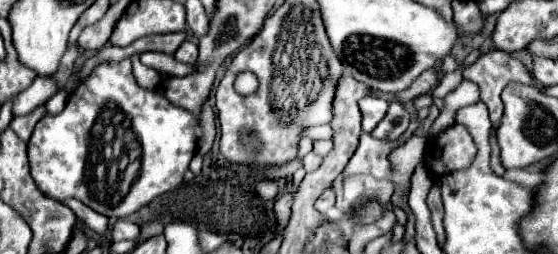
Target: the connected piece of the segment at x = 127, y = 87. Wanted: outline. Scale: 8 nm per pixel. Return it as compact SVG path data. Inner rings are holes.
M125 58L125 60L121 60L121 62L109 62L109 64L107 64L107 62L101 62L101 64L97 64L97 66L93 68L93 72L69 94L67 104L65 104L65 108L63 108L61 114L55 114L55 116L49 114L49 116L43 116L43 118L37 122L37 126L35 126L35 130L33 130L33 136L31 136L31 140L29 140L29 166L31 166L31 176L33 176L35 184L37 184L37 188L39 188L45 196L49 196L49 198L53 198L53 200L65 202L65 200L75 198L75 200L81 200L83 204L87 204L89 208L93 208L93 210L99 212L99 214L105 214L105 216L129 216L129 214L133 214L135 210L139 210L141 206L149 204L155 196L159 196L159 194L163 194L163 192L167 192L167 190L173 190L173 188L177 188L177 186L181 184L183 174L185 174L185 170L189 168L189 162L191 162L191 158L193 158L195 152L197 152L197 134L195 134L195 132L197 132L197 118L195 118L191 112L185 112L183 108L177 108L177 106L169 104L169 100L165 100L165 96L159 96L155 90L143 90L143 88L137 86L137 82L135 82L135 78L133 78L133 72L131 72L131 60L129 60L129 58ZM107 126L113 126L115 136L103 136L105 130L107 130Z

